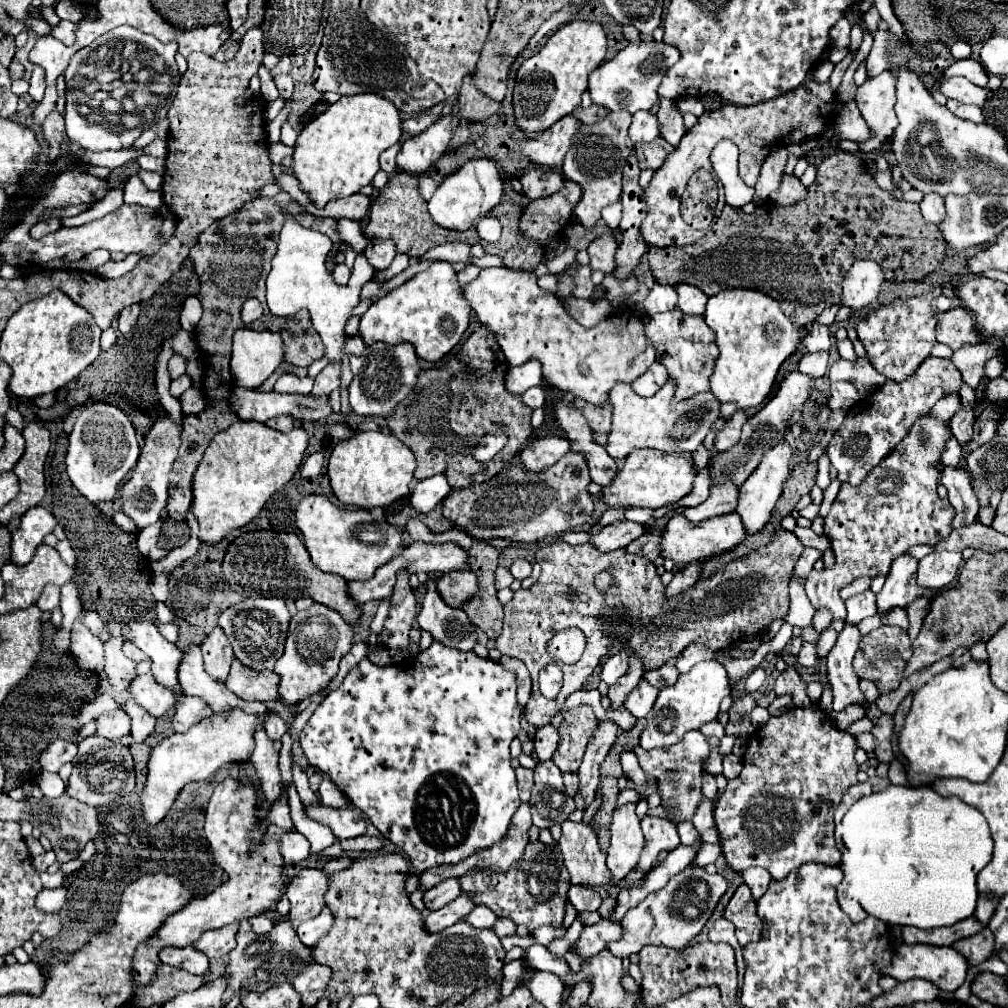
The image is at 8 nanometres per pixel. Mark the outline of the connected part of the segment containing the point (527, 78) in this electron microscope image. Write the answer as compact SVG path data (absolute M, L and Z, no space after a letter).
M571 21L555 31L543 49L523 61L517 71L513 91L513 113L517 127L527 137L537 137L549 129L555 121L569 115L581 105L581 95L587 89L587 77L595 71L607 53L607 37L599 23L593 21Z

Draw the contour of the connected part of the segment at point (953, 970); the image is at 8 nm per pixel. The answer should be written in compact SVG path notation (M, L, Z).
M899 945L895 949L891 967L887 967L885 975L895 977L897 981L907 981L907 979L927 979L933 981L935 985L939 985L943 991L955 991L959 985L965 983L967 975L969 975L969 961L967 957L963 957L959 951L955 951L953 947L935 947L935 945Z

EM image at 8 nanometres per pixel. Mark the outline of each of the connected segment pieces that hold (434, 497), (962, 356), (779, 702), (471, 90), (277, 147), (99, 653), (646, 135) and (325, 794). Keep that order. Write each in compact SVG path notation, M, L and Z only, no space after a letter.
M437 473L433 477L421 479L415 483L411 493L411 505L419 513L429 513L437 503L441 503L451 493L451 485L447 481L445 473Z
M997 339L975 343L975 345L963 345L957 349L951 357L955 367L959 371L965 371L965 383L973 389L977 389L979 381L983 379L983 365L987 359L1001 353L1001 343Z
M781 695L777 696L767 709L771 716L779 716L793 706L792 697L790 695Z
M467 75L463 79L461 91L459 91L459 117L465 121L485 121L499 109L499 101L493 101L491 97L483 97L477 87L473 87L473 75Z
M273 143L271 145L271 161L275 163L275 165L281 165L281 161L285 159L285 157L291 157L293 155L293 149L291 147L287 147L287 145L283 145L283 143Z
M81 617L73 623L71 631L71 653L77 659L77 665L99 673L103 669L103 643L83 625Z
M639 110L632 115L629 137L633 143L637 141L649 142L659 136L658 120L656 115L649 115L649 111Z
M325 773L321 777L323 777L321 787L319 787L319 799L321 799L321 803L325 807L335 807L335 809L347 807L347 797L337 789L337 785Z

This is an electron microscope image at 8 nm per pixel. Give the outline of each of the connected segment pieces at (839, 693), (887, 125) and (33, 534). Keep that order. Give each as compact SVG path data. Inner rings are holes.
M845 625L837 643L827 653L827 677L833 689L833 711L843 711L851 703L867 703L859 691L859 677L853 671L853 655L859 647L861 633L857 625Z
M889 71L869 77L861 87L857 87L857 105L861 115L865 117L867 125L873 129L875 137L859 143L861 151L875 151L879 145L895 131L897 117L895 117L895 79Z
M33 507L23 515L19 529L11 539L11 559L13 563L25 565L33 559L37 547L43 543L45 535L49 535L57 527L57 517L51 509Z

